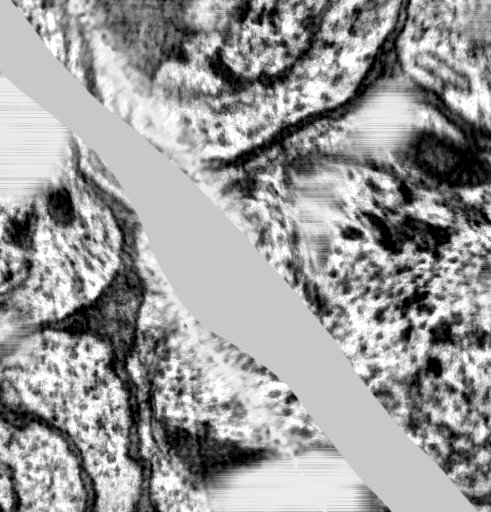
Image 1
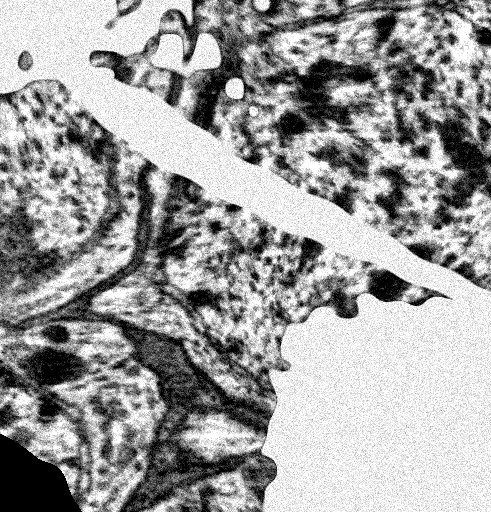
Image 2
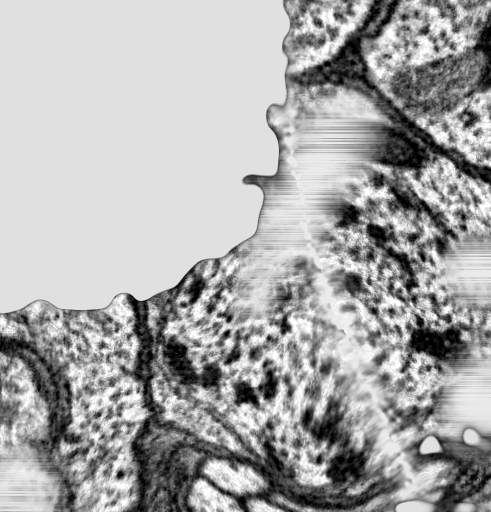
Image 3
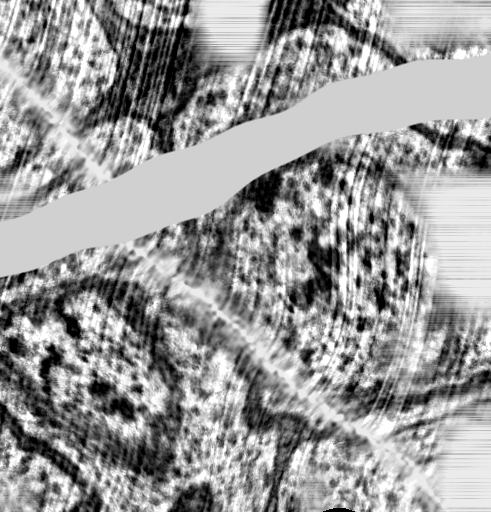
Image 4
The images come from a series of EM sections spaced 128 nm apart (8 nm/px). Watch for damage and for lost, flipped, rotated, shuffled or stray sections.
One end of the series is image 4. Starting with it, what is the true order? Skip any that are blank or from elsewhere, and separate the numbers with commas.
4, 3, 1, 2

